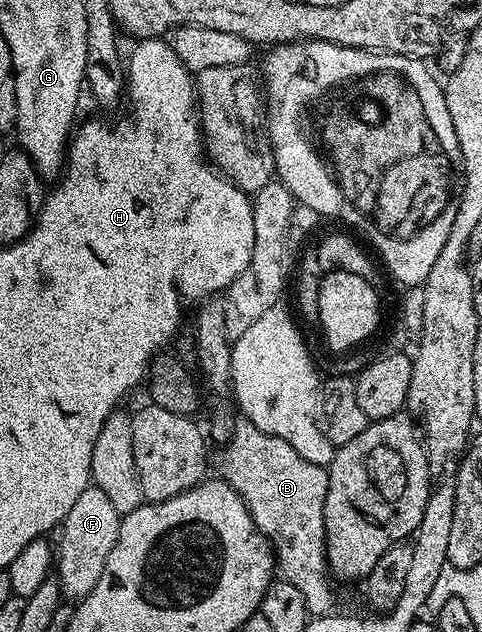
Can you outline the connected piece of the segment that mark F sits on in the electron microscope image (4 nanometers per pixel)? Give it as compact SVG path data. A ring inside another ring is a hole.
M87 488L83 495L79 495L79 499L75 499L71 511L67 511L59 526L61 546L58 544L55 549L55 576L66 598L83 598L91 591L91 587L95 587L95 583L99 583L99 575L103 575L103 563L107 555L111 555L111 547L115 547L121 519L116 500L108 497L102 489Z

